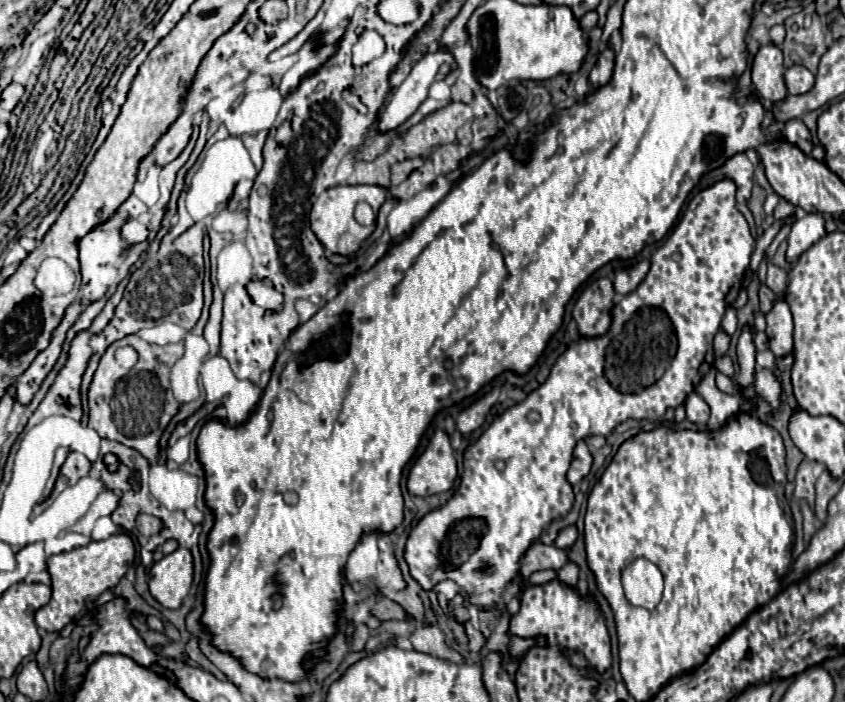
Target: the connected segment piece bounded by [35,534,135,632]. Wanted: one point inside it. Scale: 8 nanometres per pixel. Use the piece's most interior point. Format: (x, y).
(79, 576)

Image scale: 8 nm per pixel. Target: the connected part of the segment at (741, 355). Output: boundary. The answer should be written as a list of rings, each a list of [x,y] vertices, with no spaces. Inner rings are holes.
[[[749,326],[741,328],[741,336],[737,342],[737,362],[739,362],[739,376],[737,382],[741,386],[749,386],[753,382],[755,372],[755,344],[753,344],[753,332]]]

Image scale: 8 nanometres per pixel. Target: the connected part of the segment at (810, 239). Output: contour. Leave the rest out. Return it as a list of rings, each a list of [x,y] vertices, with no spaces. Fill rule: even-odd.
[[[807,214],[807,216],[799,218],[793,224],[793,230],[787,238],[787,242],[789,242],[787,260],[795,262],[801,256],[801,252],[805,252],[809,246],[813,246],[823,236],[825,236],[825,228],[823,228],[821,214]]]

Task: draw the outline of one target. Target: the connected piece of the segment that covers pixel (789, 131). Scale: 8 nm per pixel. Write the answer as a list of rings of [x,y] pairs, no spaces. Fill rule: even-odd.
[[[787,120],[779,138],[783,138],[785,142],[797,146],[803,154],[811,154],[811,140],[809,140],[809,130],[801,120]]]

